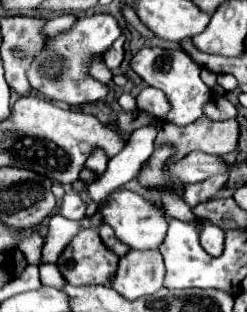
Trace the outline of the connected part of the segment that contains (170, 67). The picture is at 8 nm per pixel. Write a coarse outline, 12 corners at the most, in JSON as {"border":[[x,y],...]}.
{"border":[[143,47],[131,69],[171,103],[167,121],[203,115],[209,87],[181,49]]}

